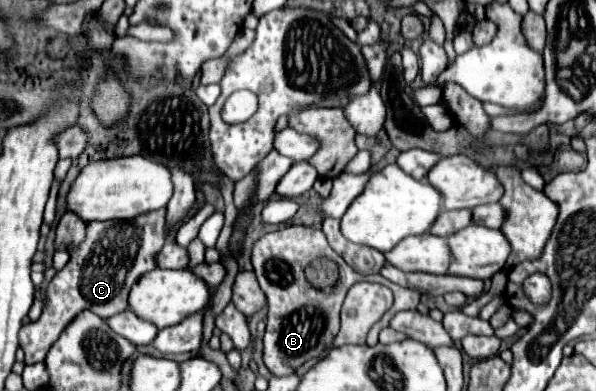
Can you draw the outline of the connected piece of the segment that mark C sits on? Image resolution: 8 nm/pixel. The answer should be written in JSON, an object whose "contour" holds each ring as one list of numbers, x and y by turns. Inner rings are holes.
{"contour":[[164,207,160,211,148,211,148,215,136,215,128,221,92,221,88,223,86,241,70,251,70,261,62,271,54,275,48,285,48,303,36,323,28,323,20,329,20,347,26,353,26,365,44,361,48,349,56,343,64,327,82,311,90,309,102,319,108,319,128,309,130,287,148,271,156,267,154,255,166,243,164,239]]}

